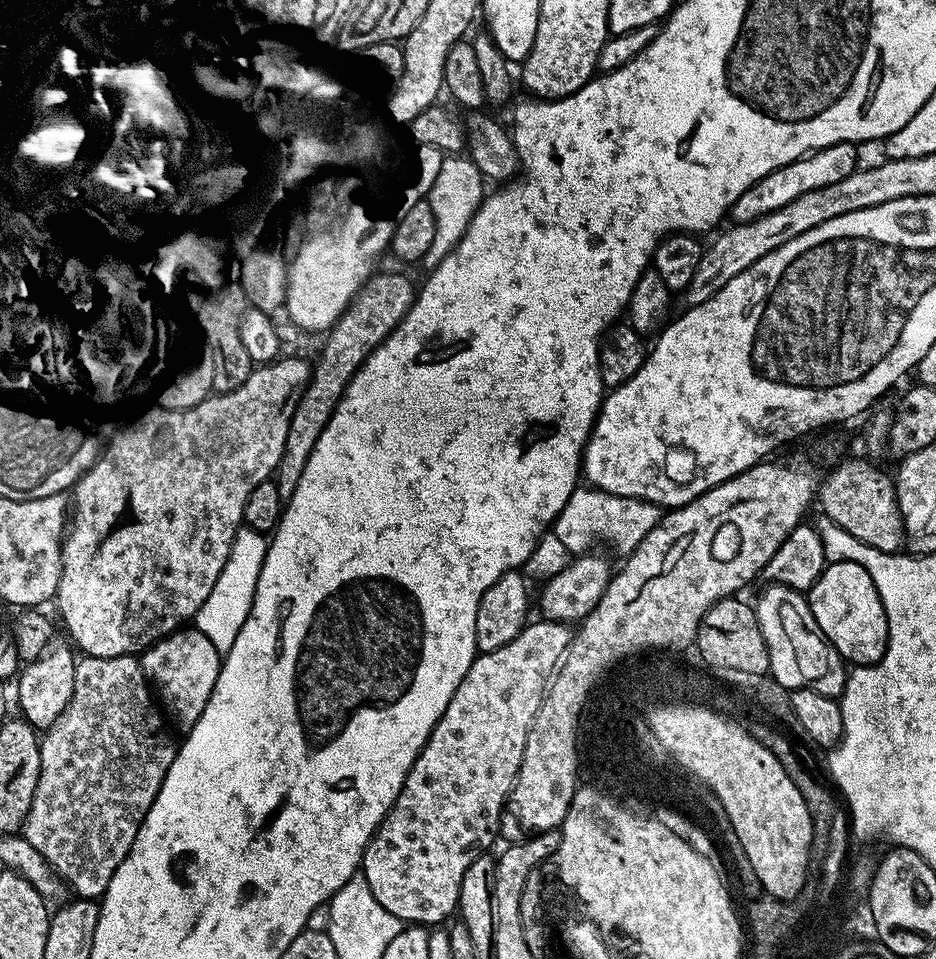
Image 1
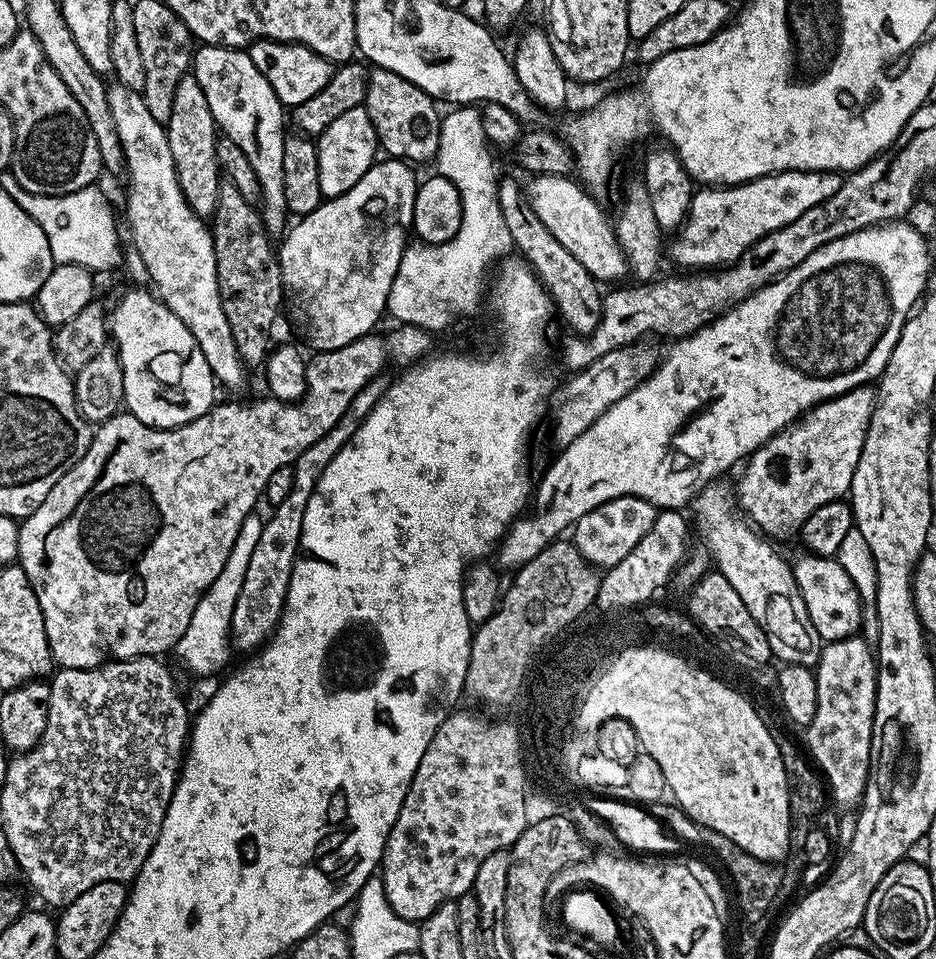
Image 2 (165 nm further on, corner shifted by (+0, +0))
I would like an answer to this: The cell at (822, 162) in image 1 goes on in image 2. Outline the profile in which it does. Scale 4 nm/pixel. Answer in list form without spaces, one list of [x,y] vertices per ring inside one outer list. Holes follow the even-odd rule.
[[[775,172],[757,180],[731,186],[704,186],[693,195],[684,227],[670,244],[670,256],[684,270],[716,270],[742,258],[751,244],[766,234],[802,218],[810,206],[826,202],[838,190],[839,172]]]

